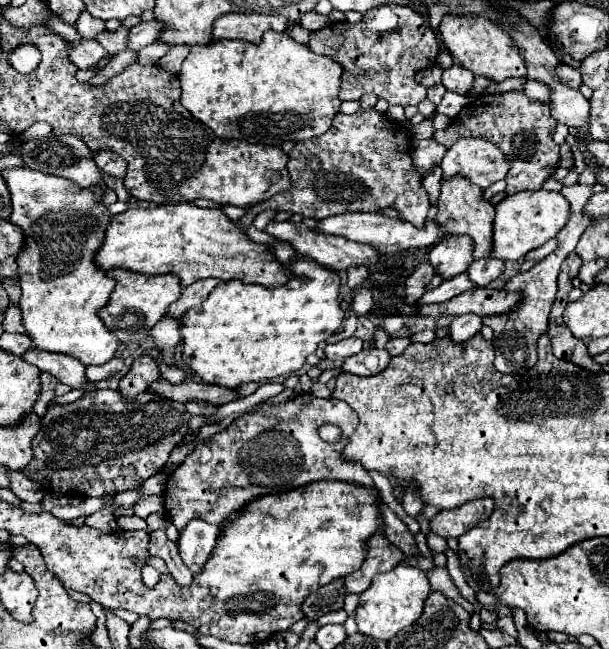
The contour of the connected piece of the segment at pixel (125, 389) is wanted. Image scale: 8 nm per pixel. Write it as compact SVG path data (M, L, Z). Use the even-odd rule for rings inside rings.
M142 354L134 360L130 372L120 380L120 394L126 398L134 398L148 390L152 382L158 380L158 364L152 356Z

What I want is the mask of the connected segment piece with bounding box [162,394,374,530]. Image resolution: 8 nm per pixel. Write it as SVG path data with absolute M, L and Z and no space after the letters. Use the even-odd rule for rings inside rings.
M298 394L292 400L286 400L276 406L264 402L258 410L244 412L238 420L234 420L222 432L216 432L214 436L210 436L202 446L198 446L190 456L186 456L186 460L170 474L162 492L170 522L178 530L182 530L192 516L200 516L202 520L220 526L232 512L236 512L240 506L244 506L252 498L258 498L262 494L288 492L318 480L340 480L340 482L350 482L364 488L374 488L370 474L360 464L344 462L340 458L340 450L346 446L356 426L358 426L356 412L346 402L336 398L316 398L312 394ZM320 424L338 424L342 430L342 440L334 444L324 442L318 436Z

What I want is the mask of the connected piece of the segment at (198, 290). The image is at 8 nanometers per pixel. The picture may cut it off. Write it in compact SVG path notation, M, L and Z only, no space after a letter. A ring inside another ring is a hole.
M208 278L208 280L200 280L200 282L194 282L194 284L182 288L182 298L176 300L176 302L168 308L168 314L180 318L186 310L202 304L202 302L208 298L210 290L216 288L218 284L222 284L222 282L220 282L220 280L214 280L214 278Z

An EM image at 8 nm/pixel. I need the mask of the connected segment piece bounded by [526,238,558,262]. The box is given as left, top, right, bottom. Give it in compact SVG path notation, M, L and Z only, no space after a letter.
M552 238L552 240L548 240L544 246L540 246L540 248L536 248L536 250L532 250L532 252L528 252L526 254L526 260L532 260L532 262L540 262L540 260L544 260L554 248L558 246L558 240L556 238Z

